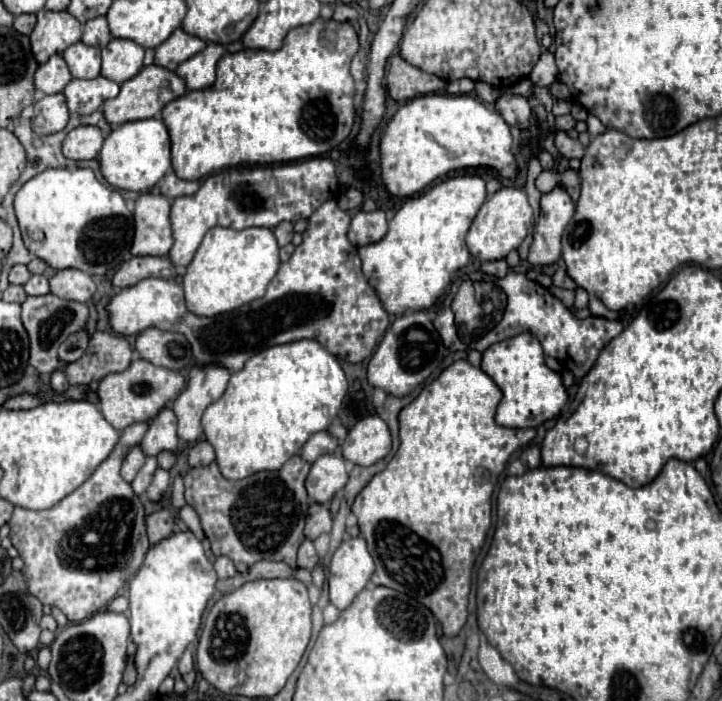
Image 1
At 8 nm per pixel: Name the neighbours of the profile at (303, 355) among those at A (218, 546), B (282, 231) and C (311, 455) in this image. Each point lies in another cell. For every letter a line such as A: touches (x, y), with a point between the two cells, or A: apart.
A: touches (255, 473)
B: apart
C: touches (308, 438)

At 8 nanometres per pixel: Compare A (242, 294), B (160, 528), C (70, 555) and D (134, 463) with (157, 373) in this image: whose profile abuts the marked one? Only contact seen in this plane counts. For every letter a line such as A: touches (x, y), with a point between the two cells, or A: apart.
A: apart
B: apart
C: touches (133, 423)
D: apart

